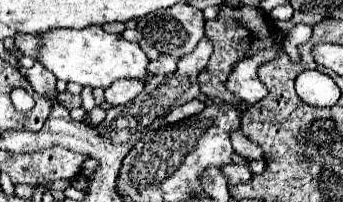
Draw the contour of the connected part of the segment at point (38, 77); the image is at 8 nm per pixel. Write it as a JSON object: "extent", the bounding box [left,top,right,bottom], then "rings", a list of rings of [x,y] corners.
{"extent":[26,62,56,98],"rings":[[[36,62],[28,72],[26,72],[26,80],[32,84],[34,92],[38,92],[40,96],[46,98],[56,98],[56,76],[52,72],[48,72],[40,62]]]}

